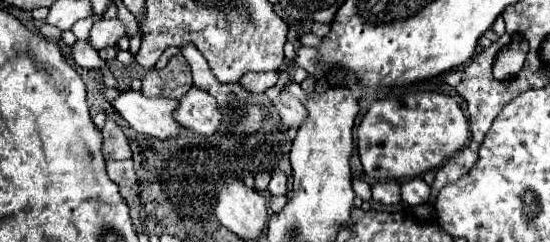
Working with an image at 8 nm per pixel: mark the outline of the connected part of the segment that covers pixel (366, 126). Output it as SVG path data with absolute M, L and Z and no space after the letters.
M404 92L400 96L386 96L374 100L364 114L358 130L358 156L364 172L374 180L406 180L438 168L442 162L452 158L460 148L468 144L468 122L452 96L438 92Z

